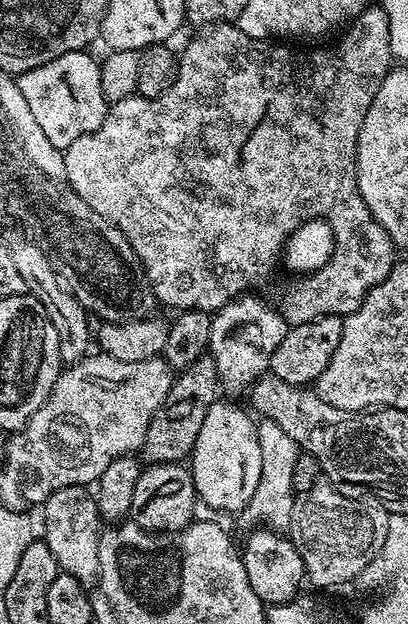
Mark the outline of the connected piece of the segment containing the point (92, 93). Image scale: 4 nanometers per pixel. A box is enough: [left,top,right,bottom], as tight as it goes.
[16,52,108,152]

